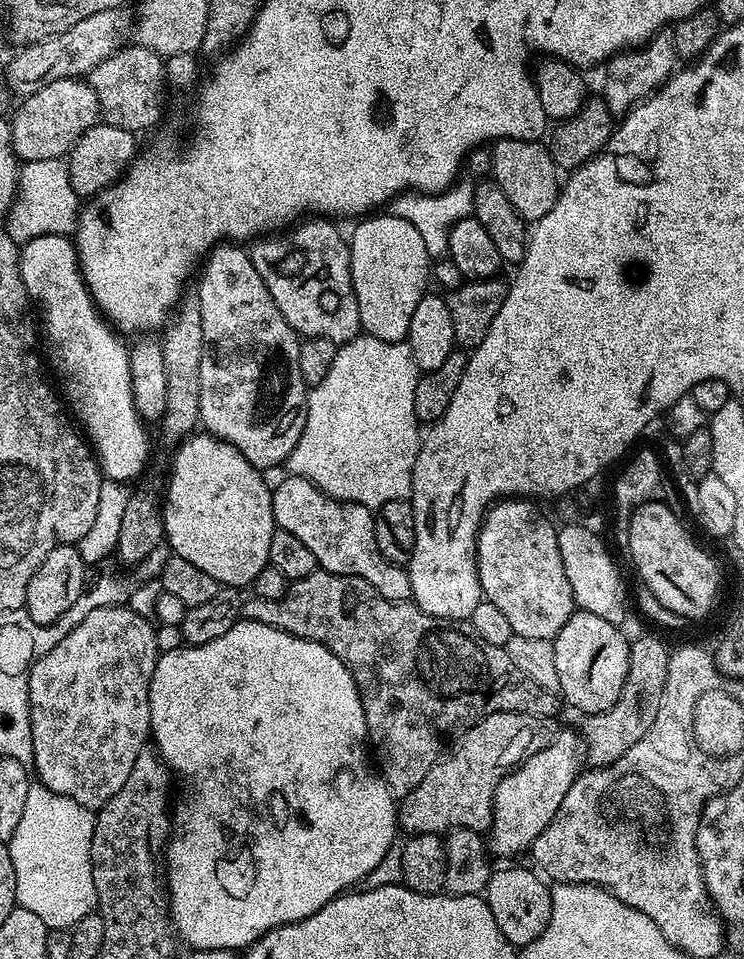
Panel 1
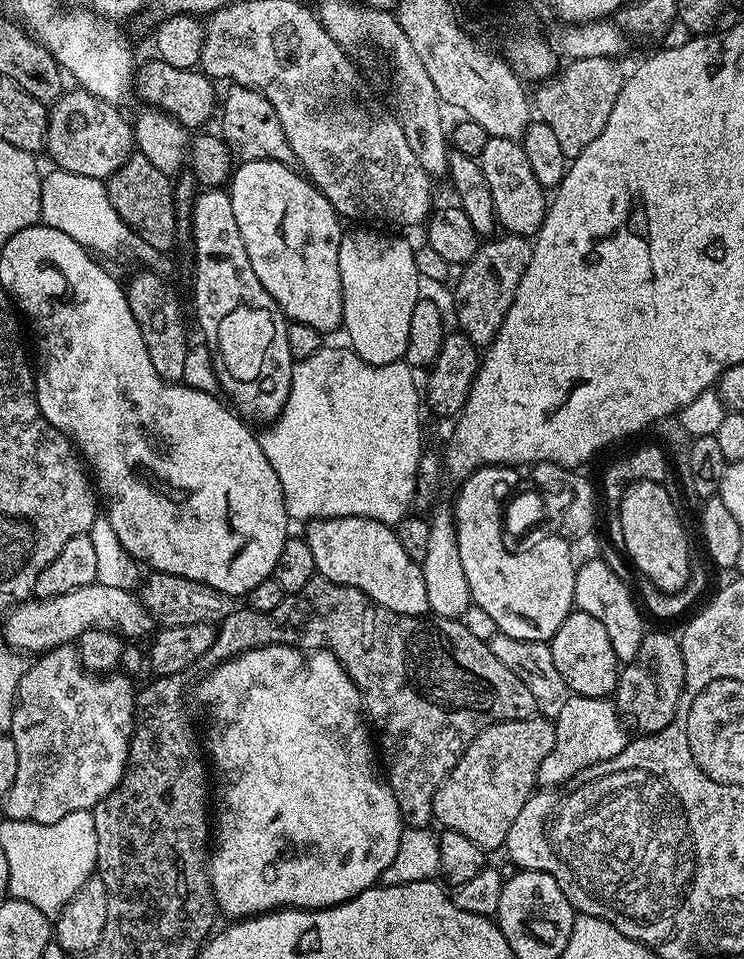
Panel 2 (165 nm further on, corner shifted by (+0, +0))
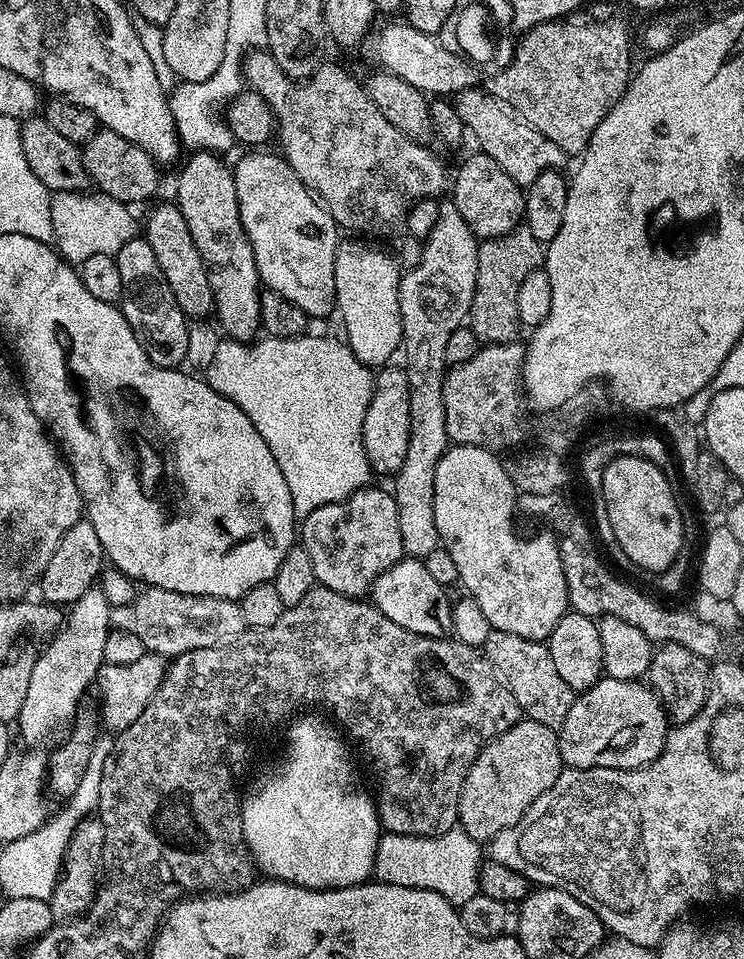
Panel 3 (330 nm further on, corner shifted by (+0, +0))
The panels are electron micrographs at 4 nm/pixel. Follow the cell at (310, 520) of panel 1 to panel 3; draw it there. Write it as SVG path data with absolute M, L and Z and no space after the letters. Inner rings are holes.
M405 558L390 566L390 570L372 583L370 600L378 610L382 610L382 614L386 614L386 618L390 618L390 622L402 626L402 630L430 638L445 638L452 632L453 601L448 600L447 594L444 586L434 582L423 559Z

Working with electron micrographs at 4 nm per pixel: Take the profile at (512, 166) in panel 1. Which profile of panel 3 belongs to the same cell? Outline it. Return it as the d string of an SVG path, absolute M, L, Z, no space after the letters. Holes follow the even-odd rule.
M479 150L473 152L473 156L468 156L461 162L460 169L456 172L456 181L453 184L451 181L450 198L458 206L458 214L462 214L466 226L470 226L470 230L477 238L493 240L502 234L510 234L510 230L521 227L524 218L525 189L518 182L514 182L514 178L510 178L510 174L506 174L506 170L502 170L502 166L494 162L494 158Z

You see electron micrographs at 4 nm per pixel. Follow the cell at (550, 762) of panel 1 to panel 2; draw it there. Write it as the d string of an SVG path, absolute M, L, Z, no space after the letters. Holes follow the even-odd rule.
M569 695L566 706L562 706L560 713L554 717L554 723L554 750L542 758L542 766L536 775L537 781L544 786L563 786L582 770L622 754L630 739L615 703L602 696Z

